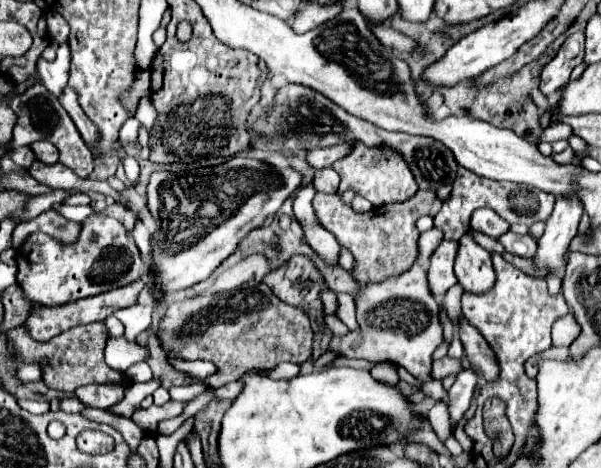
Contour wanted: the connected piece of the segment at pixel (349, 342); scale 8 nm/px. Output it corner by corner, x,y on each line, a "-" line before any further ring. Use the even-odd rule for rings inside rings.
414,265
400,277
392,277
380,283
368,283
360,289
356,297
358,325
360,331
350,331
344,337
334,337
330,343
332,351
338,351
350,359
366,361
394,361
422,381
420,389
434,401
446,401
444,387
438,379
432,379
432,353
444,341
440,323
440,305
436,303
432,291
428,291
426,269

